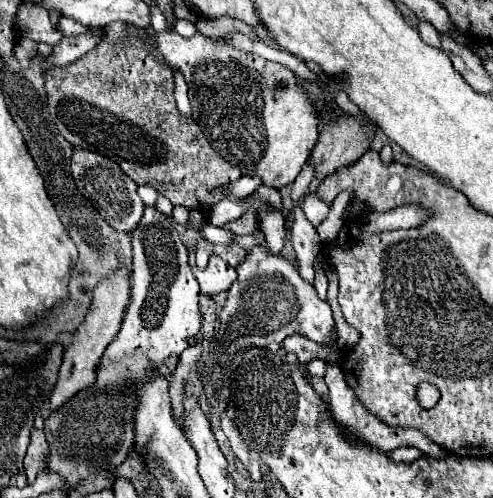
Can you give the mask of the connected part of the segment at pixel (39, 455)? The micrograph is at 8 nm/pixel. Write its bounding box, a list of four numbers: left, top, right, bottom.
[23,428,48,482]

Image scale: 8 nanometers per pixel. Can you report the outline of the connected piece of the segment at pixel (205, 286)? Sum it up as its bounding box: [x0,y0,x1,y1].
[189,248,236,296]

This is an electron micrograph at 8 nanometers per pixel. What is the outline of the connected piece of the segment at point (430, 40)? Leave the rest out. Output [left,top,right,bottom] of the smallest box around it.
[418,24,442,48]

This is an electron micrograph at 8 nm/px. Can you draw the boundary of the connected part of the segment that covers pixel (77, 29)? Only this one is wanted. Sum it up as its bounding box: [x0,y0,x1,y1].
[58,18,88,36]

